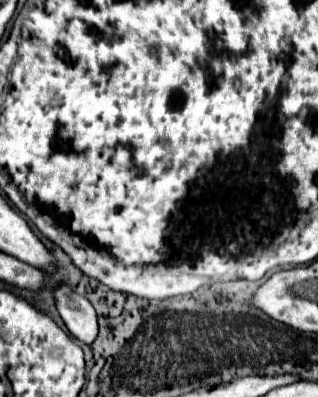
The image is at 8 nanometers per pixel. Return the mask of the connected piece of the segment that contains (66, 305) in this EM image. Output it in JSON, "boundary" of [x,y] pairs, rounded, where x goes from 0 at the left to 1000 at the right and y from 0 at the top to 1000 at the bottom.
{"boundary":[[[204,708],[167,728],[167,753],[211,829],[248,859],[292,864],[305,849],[305,793],[286,758],[230,733],[223,718]]]}

